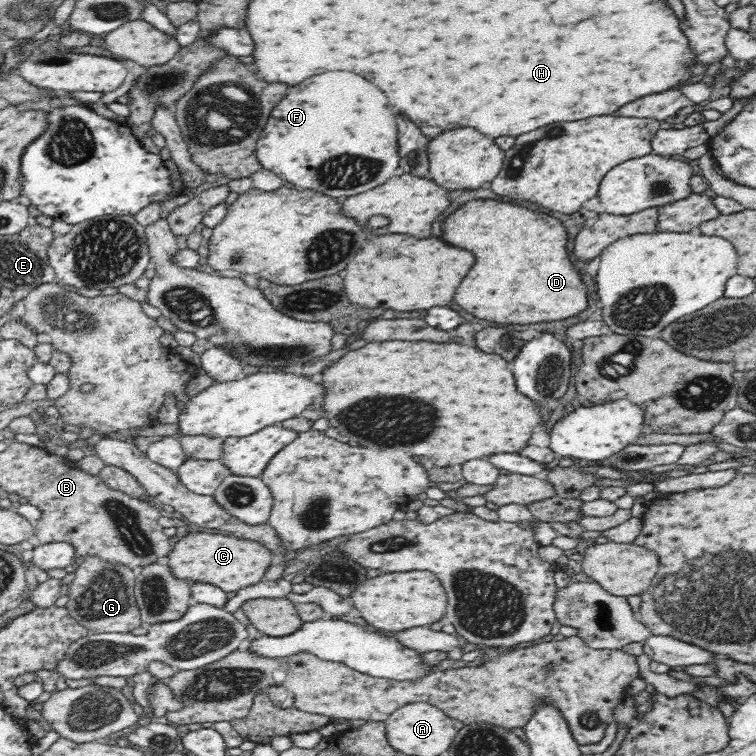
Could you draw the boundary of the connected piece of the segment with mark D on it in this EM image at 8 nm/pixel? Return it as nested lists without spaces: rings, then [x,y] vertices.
[[[492,199],[468,201],[453,211],[442,223],[442,240],[470,250],[476,258],[468,276],[460,282],[454,302],[476,316],[479,320],[488,320],[496,324],[531,325],[542,322],[554,322],[576,316],[586,310],[586,284],[582,284],[578,271],[570,264],[566,254],[566,230],[564,226],[548,216],[538,214],[538,210],[528,205],[512,206],[512,203]]]

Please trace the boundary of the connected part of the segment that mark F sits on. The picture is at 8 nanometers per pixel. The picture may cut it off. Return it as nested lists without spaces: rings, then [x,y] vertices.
[[[320,74],[292,88],[292,92],[278,102],[258,138],[255,155],[264,169],[300,190],[314,190],[328,198],[343,200],[384,184],[399,172],[396,118],[386,94],[358,74]]]

